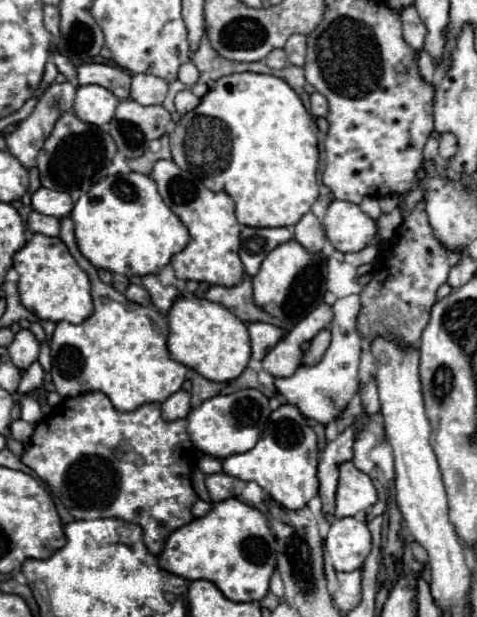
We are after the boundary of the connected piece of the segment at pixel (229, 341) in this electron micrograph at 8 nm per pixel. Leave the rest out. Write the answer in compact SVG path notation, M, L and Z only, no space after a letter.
M178 296L168 310L168 352L170 358L196 370L212 382L238 378L250 360L250 338L246 324L224 306L196 296Z

